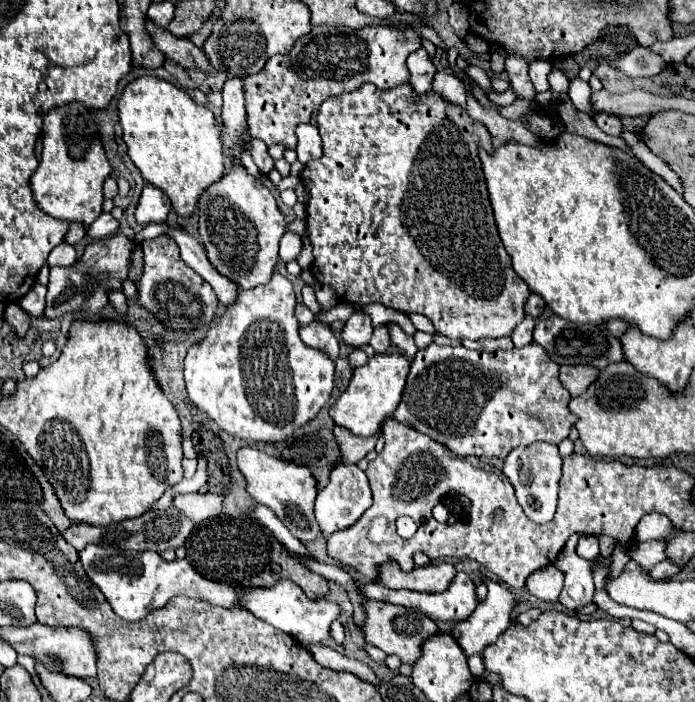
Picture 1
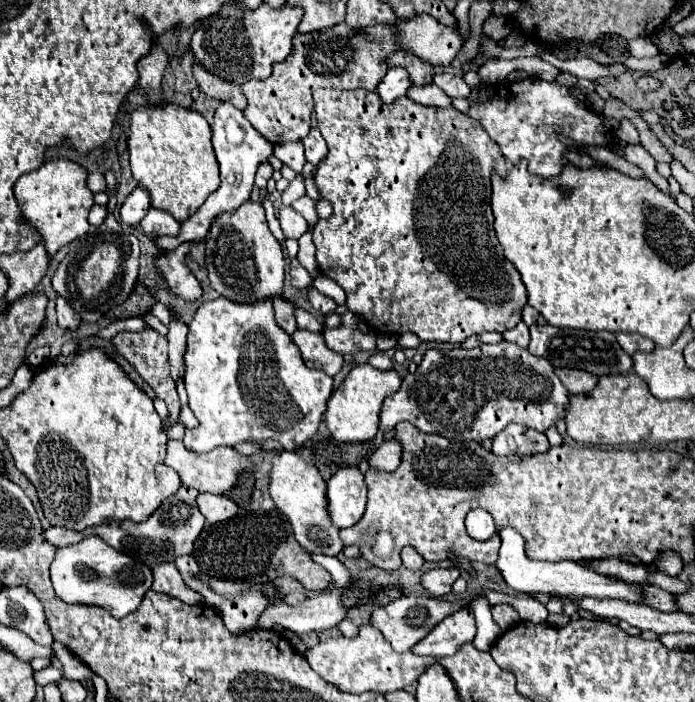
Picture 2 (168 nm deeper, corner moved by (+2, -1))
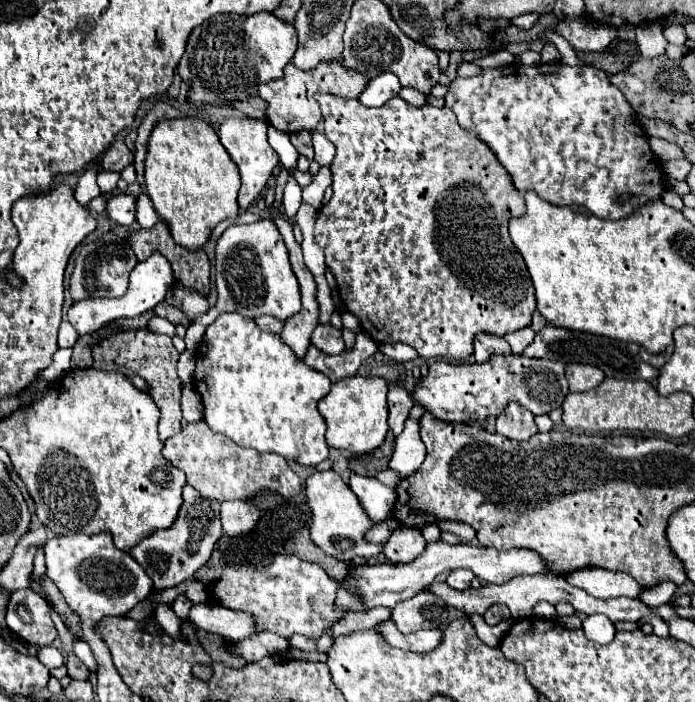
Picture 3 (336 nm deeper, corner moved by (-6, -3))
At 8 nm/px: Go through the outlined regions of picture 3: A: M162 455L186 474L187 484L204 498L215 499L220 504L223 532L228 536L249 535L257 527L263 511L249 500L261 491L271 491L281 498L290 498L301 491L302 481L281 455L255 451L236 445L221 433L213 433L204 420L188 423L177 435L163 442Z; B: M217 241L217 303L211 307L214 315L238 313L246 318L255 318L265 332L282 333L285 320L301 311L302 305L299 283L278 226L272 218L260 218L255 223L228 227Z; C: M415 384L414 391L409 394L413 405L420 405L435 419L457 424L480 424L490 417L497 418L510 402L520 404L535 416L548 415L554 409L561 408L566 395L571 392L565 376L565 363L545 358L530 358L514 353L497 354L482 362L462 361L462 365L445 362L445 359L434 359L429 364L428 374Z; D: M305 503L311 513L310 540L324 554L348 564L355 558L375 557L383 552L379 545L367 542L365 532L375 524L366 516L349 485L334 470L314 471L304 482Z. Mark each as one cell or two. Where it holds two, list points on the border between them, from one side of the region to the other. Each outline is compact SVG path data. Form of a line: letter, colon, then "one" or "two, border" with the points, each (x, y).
A: two, border (248, 500), (230, 499), (221, 502)
B: two, border (255, 318), (264, 314), (272, 314), (284, 320)
C: one
D: one

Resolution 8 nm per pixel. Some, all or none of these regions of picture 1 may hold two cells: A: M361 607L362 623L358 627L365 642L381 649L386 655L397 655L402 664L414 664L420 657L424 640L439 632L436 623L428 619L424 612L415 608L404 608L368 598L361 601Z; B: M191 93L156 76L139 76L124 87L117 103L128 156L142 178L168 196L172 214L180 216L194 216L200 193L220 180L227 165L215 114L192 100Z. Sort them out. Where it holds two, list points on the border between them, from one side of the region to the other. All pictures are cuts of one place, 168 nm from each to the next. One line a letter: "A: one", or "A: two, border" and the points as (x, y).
A: one
B: one

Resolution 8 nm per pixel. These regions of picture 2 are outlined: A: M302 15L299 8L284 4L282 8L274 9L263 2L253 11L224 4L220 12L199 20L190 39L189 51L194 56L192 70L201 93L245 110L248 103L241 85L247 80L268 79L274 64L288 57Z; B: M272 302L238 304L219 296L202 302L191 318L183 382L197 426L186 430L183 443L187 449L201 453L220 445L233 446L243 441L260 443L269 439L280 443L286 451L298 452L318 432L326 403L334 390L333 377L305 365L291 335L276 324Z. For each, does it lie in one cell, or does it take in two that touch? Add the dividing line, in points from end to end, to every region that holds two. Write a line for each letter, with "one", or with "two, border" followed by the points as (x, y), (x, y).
A: two, border (195, 64), (198, 63), (208, 72), (240, 86)
B: one

